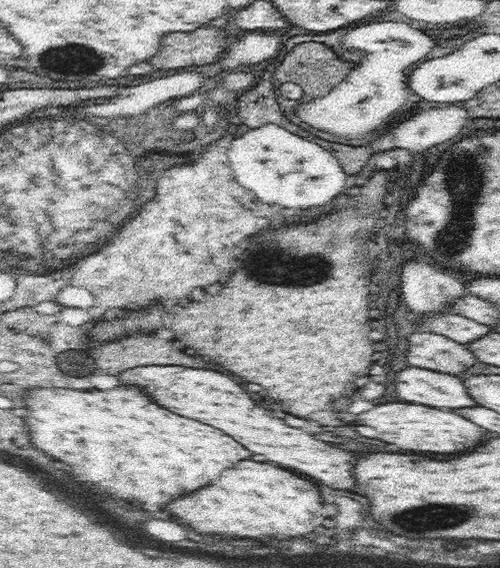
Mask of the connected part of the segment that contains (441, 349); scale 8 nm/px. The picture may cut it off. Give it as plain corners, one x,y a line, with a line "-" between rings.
414,333
408,337
408,343
408,366
428,367
434,371
454,375
470,369
476,363
465,344
454,343
452,339
442,335

